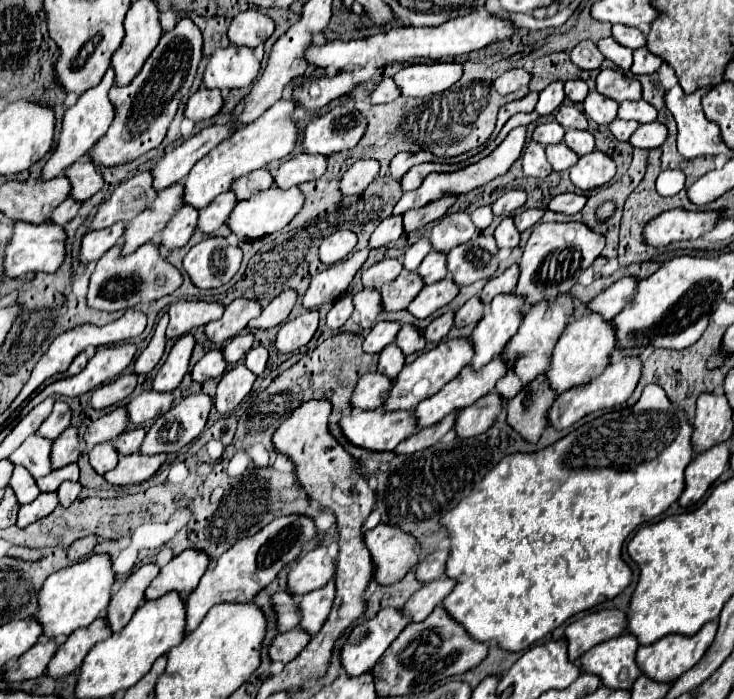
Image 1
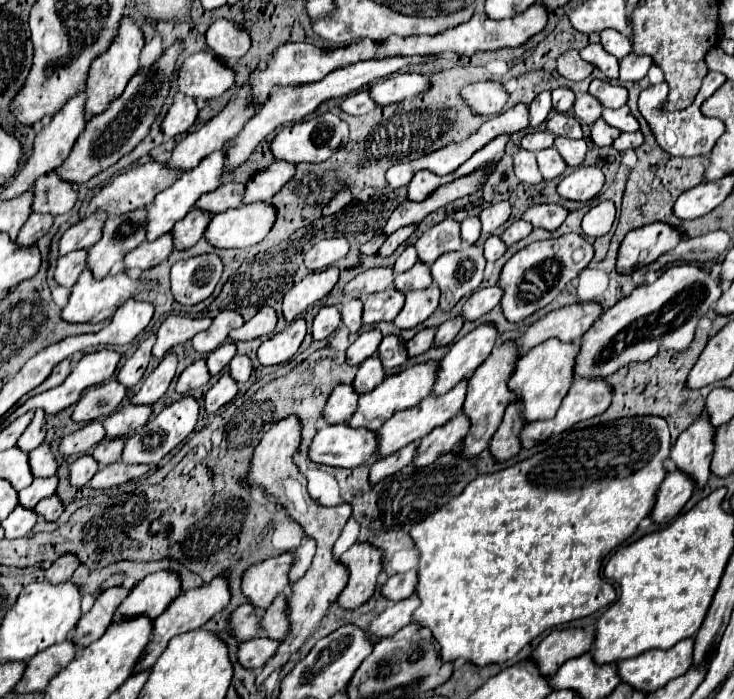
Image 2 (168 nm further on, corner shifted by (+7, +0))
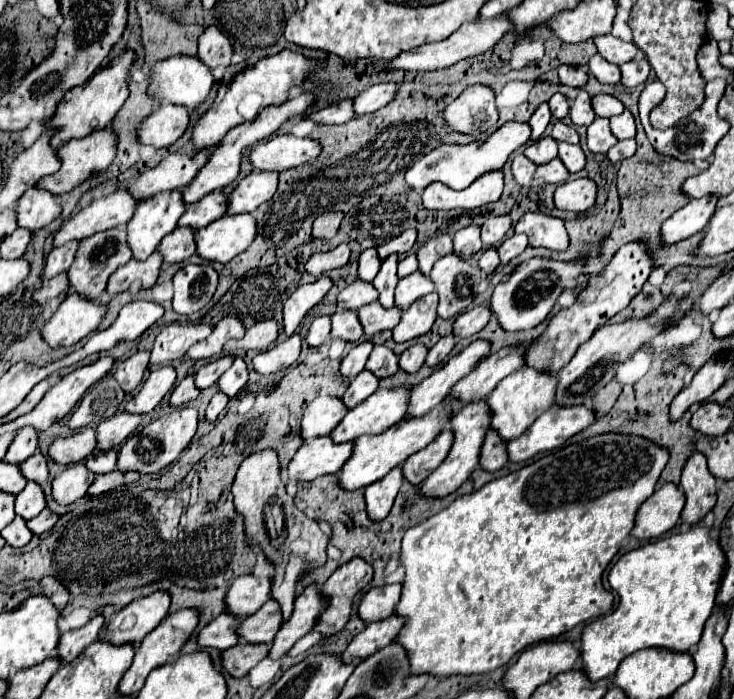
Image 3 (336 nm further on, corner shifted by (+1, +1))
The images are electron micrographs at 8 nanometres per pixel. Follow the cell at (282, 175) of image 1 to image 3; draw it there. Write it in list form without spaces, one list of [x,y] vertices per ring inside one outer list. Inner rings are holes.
[[[251,171],[227,197],[225,215],[253,213],[261,203],[273,197],[273,189],[277,187],[277,173],[261,173]]]

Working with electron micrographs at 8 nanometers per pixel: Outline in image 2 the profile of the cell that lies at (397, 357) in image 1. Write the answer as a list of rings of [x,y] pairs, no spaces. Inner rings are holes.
[[[371,356],[359,366],[353,386],[355,390],[359,390],[359,394],[365,394],[365,392],[371,392],[375,386],[379,386],[385,380],[385,376],[387,374],[385,374],[383,364],[379,362],[379,356]]]

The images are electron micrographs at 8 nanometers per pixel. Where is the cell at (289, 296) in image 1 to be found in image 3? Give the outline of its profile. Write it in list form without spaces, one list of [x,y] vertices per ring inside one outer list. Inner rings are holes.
[[[273,319],[259,321],[251,329],[247,329],[247,333],[245,333],[243,339],[229,341],[223,347],[223,353],[231,353],[235,349],[243,349],[243,351],[263,351],[263,349],[267,349],[269,345],[275,343],[277,333],[279,333],[279,329],[277,329],[277,323]]]

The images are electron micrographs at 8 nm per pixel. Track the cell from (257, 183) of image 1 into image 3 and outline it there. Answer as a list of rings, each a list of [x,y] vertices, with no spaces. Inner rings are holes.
[[[221,191],[209,193],[203,199],[191,203],[185,213],[181,215],[177,227],[189,227],[189,229],[201,229],[219,219],[225,213],[225,195]]]

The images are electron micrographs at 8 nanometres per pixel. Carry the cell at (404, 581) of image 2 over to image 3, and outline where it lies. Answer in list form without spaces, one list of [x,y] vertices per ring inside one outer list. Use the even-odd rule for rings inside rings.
[[[383,585],[383,587],[373,587],[367,591],[367,595],[363,597],[363,603],[359,603],[357,615],[359,619],[363,619],[367,625],[387,619],[393,615],[395,603],[401,597],[401,585]]]

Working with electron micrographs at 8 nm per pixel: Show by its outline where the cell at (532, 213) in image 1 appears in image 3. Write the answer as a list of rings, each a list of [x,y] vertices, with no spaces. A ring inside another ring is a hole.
[[[513,235],[513,237],[505,239],[501,243],[501,247],[497,249],[501,265],[507,265],[511,259],[515,259],[517,255],[521,255],[525,251],[525,247],[527,247],[527,237],[525,235]]]

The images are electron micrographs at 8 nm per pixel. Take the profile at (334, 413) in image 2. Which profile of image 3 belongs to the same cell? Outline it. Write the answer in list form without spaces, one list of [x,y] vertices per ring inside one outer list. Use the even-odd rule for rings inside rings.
[[[325,395],[315,397],[303,411],[301,439],[307,441],[307,439],[329,435],[333,427],[341,421],[341,417],[345,417],[347,411],[349,409],[337,397],[325,397]]]

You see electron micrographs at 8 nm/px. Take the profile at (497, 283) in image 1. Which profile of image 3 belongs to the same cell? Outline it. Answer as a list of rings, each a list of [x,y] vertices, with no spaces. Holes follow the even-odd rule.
[[[475,305],[475,307],[467,309],[465,313],[457,315],[457,319],[453,323],[453,335],[459,339],[473,337],[489,323],[489,317],[491,317],[491,313],[489,313],[487,305]]]

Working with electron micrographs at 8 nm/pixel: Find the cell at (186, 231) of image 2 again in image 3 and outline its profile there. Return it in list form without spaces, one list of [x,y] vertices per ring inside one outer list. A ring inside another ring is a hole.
[[[175,229],[159,243],[157,251],[163,257],[163,265],[173,265],[189,259],[193,255],[193,231]]]

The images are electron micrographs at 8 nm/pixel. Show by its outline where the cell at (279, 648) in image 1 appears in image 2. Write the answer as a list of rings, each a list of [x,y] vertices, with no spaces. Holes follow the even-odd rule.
[[[257,636],[253,640],[241,642],[239,644],[239,662],[245,668],[251,670],[261,670],[261,666],[265,666],[265,662],[275,656],[277,648],[279,648],[279,640],[271,640],[267,636]]]

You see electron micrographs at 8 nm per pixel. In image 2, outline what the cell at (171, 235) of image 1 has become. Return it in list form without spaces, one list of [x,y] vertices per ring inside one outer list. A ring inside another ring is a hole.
[[[167,232],[153,242],[143,242],[139,248],[127,254],[127,258],[123,260],[123,268],[125,270],[131,270],[131,268],[147,270],[147,268],[161,264],[171,252],[173,252],[173,236],[171,232]]]

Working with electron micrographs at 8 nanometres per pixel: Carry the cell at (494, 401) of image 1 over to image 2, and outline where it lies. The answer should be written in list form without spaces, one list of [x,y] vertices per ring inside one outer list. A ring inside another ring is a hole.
[[[463,412],[457,414],[455,418],[451,418],[447,424],[437,426],[431,434],[427,434],[427,438],[423,438],[419,442],[413,464],[415,466],[429,466],[441,454],[451,452],[467,436],[469,428],[471,428],[471,422],[467,420],[467,416]]]

